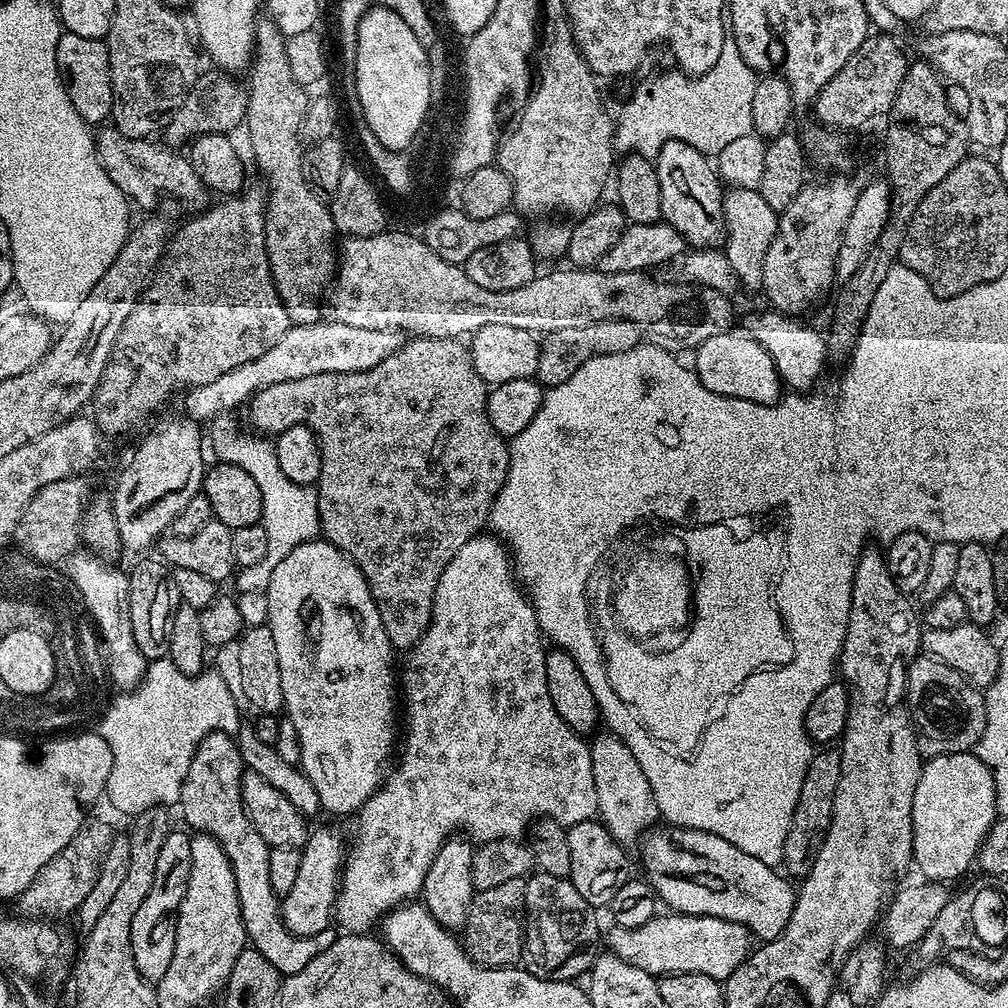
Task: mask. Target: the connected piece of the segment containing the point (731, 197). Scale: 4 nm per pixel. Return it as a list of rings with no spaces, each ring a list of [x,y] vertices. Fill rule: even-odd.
[[[728,188],[724,193],[724,226],[726,239],[722,251],[728,257],[737,281],[748,288],[759,289],[762,285],[762,262],[774,242],[778,213],[770,210],[766,198],[754,188]]]

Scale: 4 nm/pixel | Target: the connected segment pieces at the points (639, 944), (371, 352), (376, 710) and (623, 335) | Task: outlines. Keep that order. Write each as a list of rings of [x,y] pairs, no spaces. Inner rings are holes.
[[[657,914],[643,926],[609,927],[609,932],[608,929],[606,932],[607,951],[622,958],[622,962],[630,962],[630,966],[638,966],[638,970],[646,970],[657,978],[669,976],[671,972],[697,972],[723,982],[738,970],[753,947],[753,937],[738,922],[713,916],[667,915]]]
[[[333,319],[329,324],[317,322],[315,324],[298,324],[289,327],[286,334],[282,334],[282,342],[274,346],[271,350],[266,350],[259,358],[254,358],[254,362],[246,362],[218,378],[214,382],[205,384],[197,383],[189,387],[184,396],[184,408],[189,417],[197,422],[211,421],[213,418],[226,414],[230,408],[247,405],[256,393],[266,386],[274,386],[278,382],[290,382],[298,378],[310,378],[310,374],[334,374],[335,372],[357,372],[358,370],[370,370],[370,366],[378,366],[382,358],[390,358],[400,347],[405,344],[405,333],[394,330],[362,330],[358,326],[346,326],[342,322]]]
[[[317,538],[309,540],[305,545],[299,544],[290,550],[278,562],[278,566],[272,568],[270,578],[266,581],[268,594],[268,629],[274,634],[274,646],[278,646],[278,666],[282,670],[282,694],[284,695],[283,711],[286,719],[294,722],[294,730],[298,730],[298,742],[300,743],[299,767],[310,778],[314,790],[318,793],[321,809],[332,814],[354,814],[359,811],[365,802],[381,787],[388,778],[392,769],[392,747],[398,744],[398,672],[392,669],[392,655],[394,649],[386,630],[382,626],[382,618],[378,614],[378,606],[370,594],[370,586],[362,574],[360,567],[350,559],[345,552],[338,550],[328,540]],[[308,551],[308,564],[300,568],[300,555]]]
[[[599,320],[587,328],[567,328],[547,333],[540,344],[538,366],[535,379],[545,389],[562,386],[566,378],[574,375],[574,370],[582,366],[582,362],[590,362],[595,356],[606,354],[622,354],[626,350],[634,350],[642,342],[640,325],[629,320]]]

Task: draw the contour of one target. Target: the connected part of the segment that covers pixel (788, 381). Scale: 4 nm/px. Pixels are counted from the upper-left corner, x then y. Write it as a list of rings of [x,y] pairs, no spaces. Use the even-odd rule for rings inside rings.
[[[767,310],[748,315],[742,325],[743,331],[770,354],[781,381],[798,394],[809,393],[821,376],[829,351],[825,335],[802,323],[801,319],[787,313]]]

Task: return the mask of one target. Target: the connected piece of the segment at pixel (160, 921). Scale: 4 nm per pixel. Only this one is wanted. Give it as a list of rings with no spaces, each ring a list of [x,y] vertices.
[[[169,831],[166,842],[162,842],[158,866],[154,870],[154,886],[150,894],[142,898],[142,906],[138,906],[134,922],[130,922],[130,950],[134,950],[134,966],[138,966],[138,974],[149,982],[160,981],[162,974],[170,970],[170,958],[174,958],[175,915],[180,911],[180,903],[190,882],[192,836],[184,832]]]

